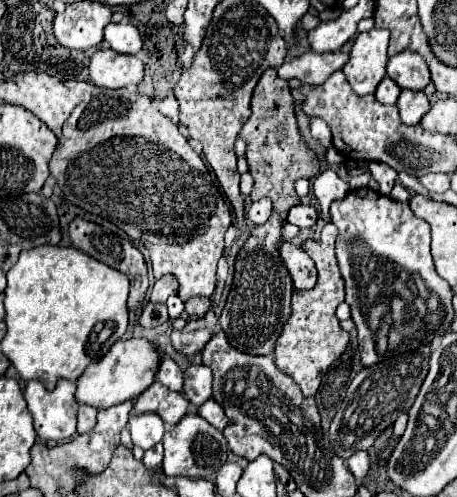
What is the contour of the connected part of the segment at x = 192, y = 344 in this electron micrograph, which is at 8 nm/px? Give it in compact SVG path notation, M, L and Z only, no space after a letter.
M194 319L194 321L188 321L184 329L172 331L172 347L184 357L192 357L204 347L210 335L212 333L206 329L204 319Z

